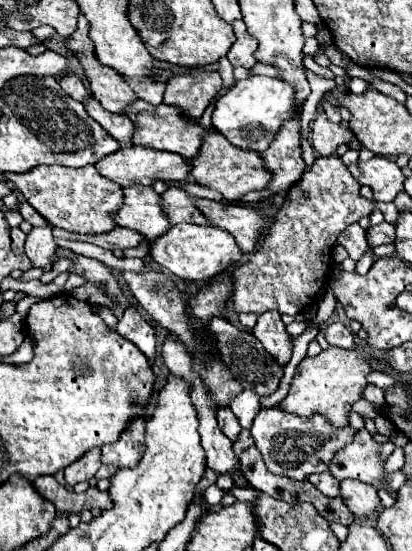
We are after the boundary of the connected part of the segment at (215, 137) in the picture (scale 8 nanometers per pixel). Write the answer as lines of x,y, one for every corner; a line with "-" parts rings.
218,132
204,134
198,156
188,158
186,162
192,166
192,176
194,176
194,180
198,184
218,190
226,200
238,200
246,192
264,190
268,178
272,178
268,174
268,170
264,168
258,152
248,152
248,150
232,148
228,144
228,140
224,140
224,136
220,136

